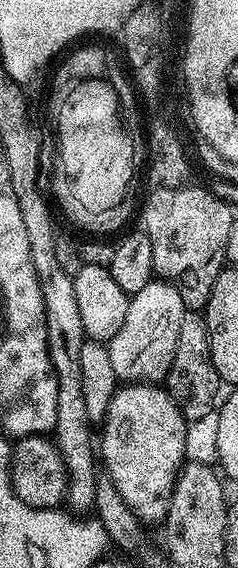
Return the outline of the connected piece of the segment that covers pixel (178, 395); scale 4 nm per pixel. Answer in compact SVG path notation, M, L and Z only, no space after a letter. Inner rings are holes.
M187 310L184 320L180 320L176 356L172 356L172 368L168 372L164 388L172 396L176 408L180 408L180 412L186 417L187 423L194 424L201 418L208 417L210 413L215 413L216 403L220 398L218 386L220 387L220 379L212 364L206 319L197 310Z

